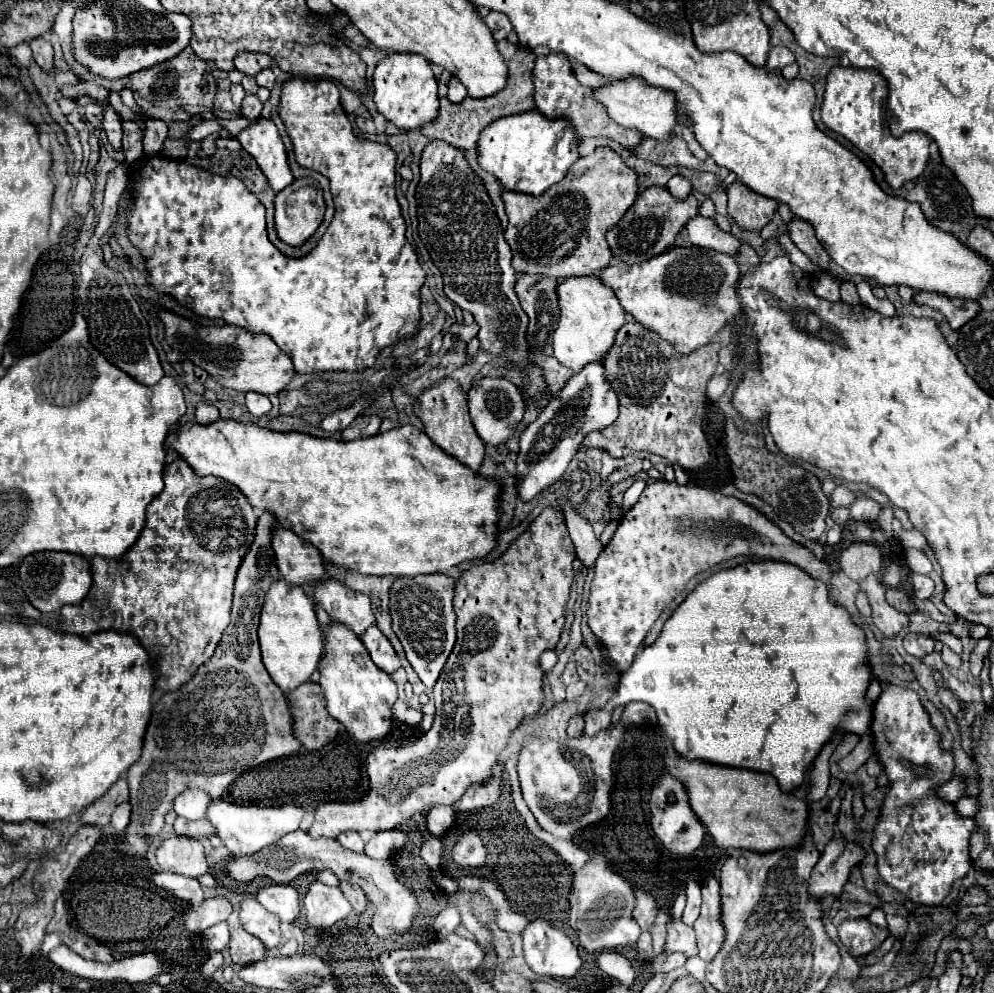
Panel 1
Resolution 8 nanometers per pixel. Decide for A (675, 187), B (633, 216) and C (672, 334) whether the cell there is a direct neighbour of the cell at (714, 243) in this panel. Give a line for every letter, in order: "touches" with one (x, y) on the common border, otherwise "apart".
A: apart
B: touches (689, 219)
C: touches (711, 250)

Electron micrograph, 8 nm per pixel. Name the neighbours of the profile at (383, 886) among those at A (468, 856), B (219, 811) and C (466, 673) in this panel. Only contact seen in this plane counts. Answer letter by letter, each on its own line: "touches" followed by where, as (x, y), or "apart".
A: apart
B: touches (267, 846)
C: touches (319, 837)

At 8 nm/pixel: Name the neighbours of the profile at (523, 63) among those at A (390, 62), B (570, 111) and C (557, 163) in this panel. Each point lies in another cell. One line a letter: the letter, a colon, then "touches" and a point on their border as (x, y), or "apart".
A: touches (436, 116)
B: touches (533, 82)
C: touches (500, 118)

